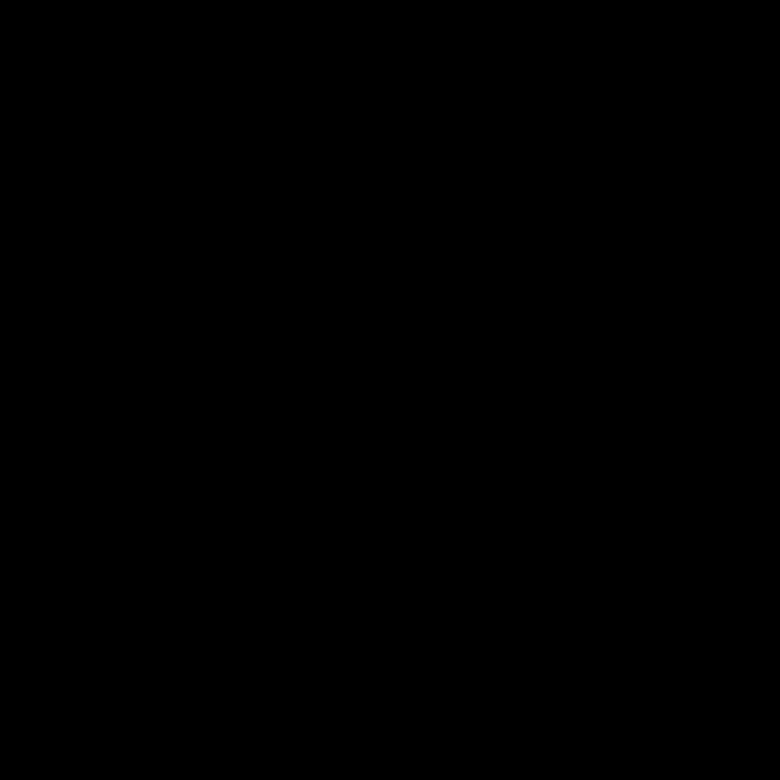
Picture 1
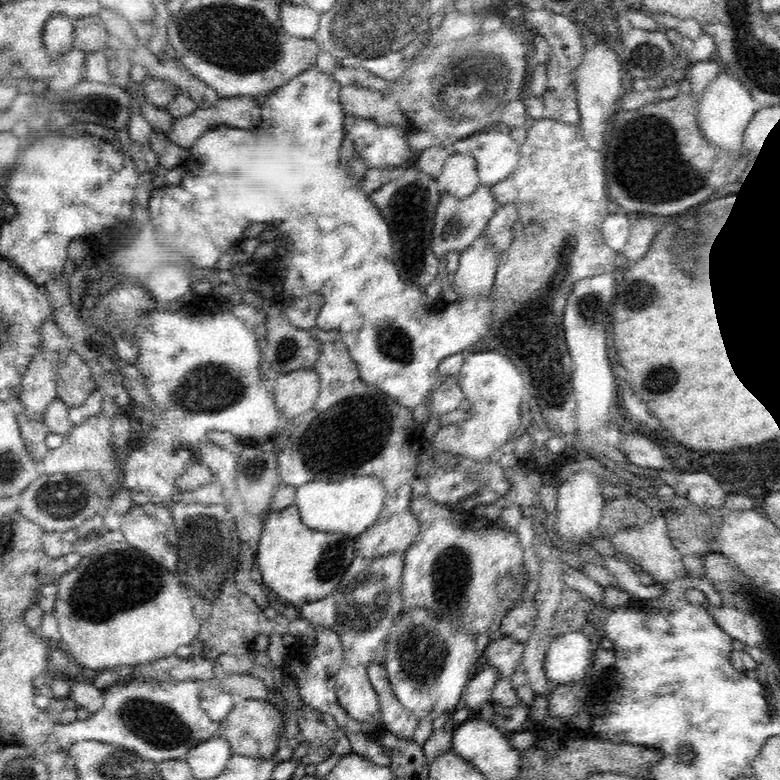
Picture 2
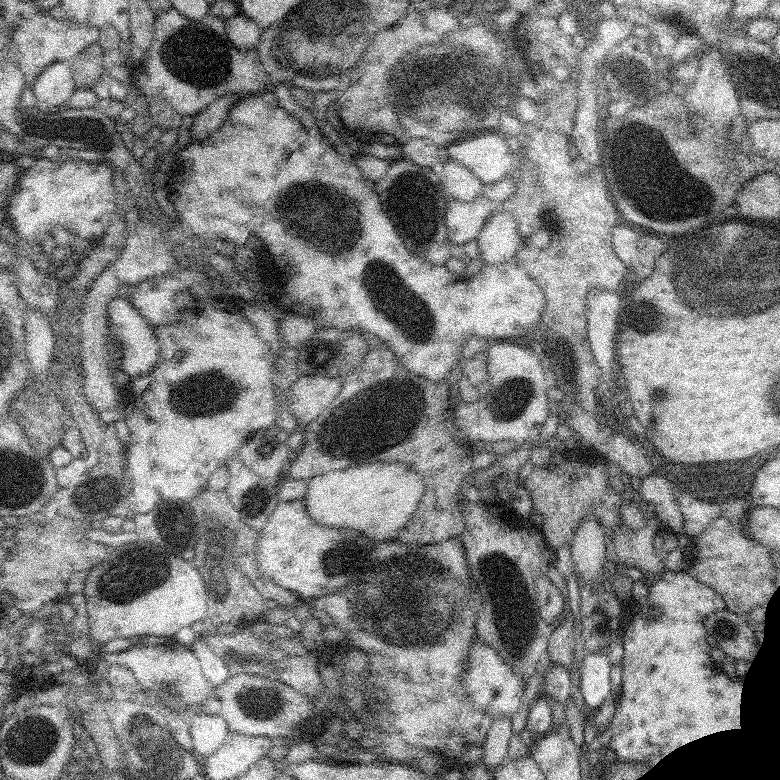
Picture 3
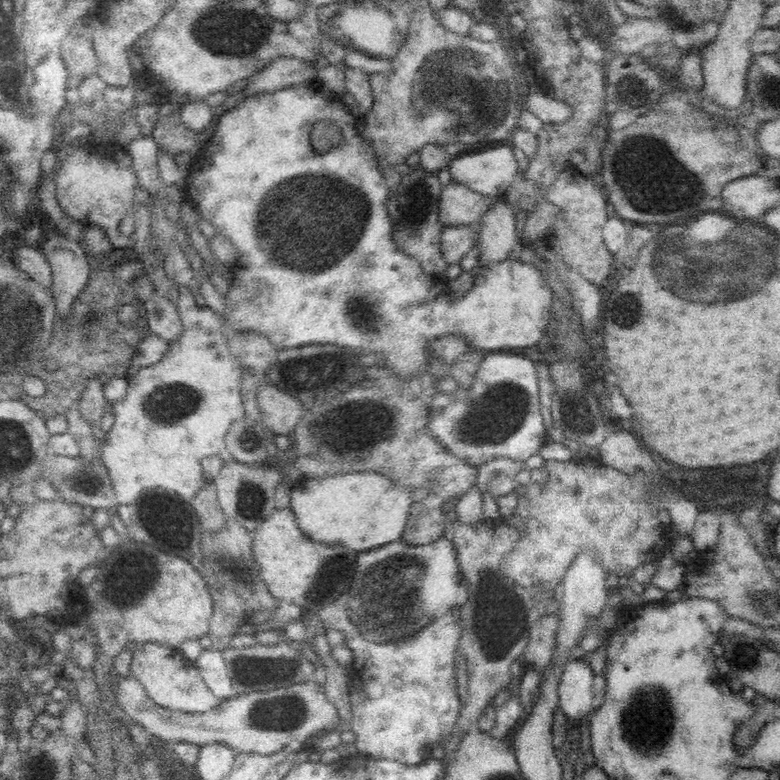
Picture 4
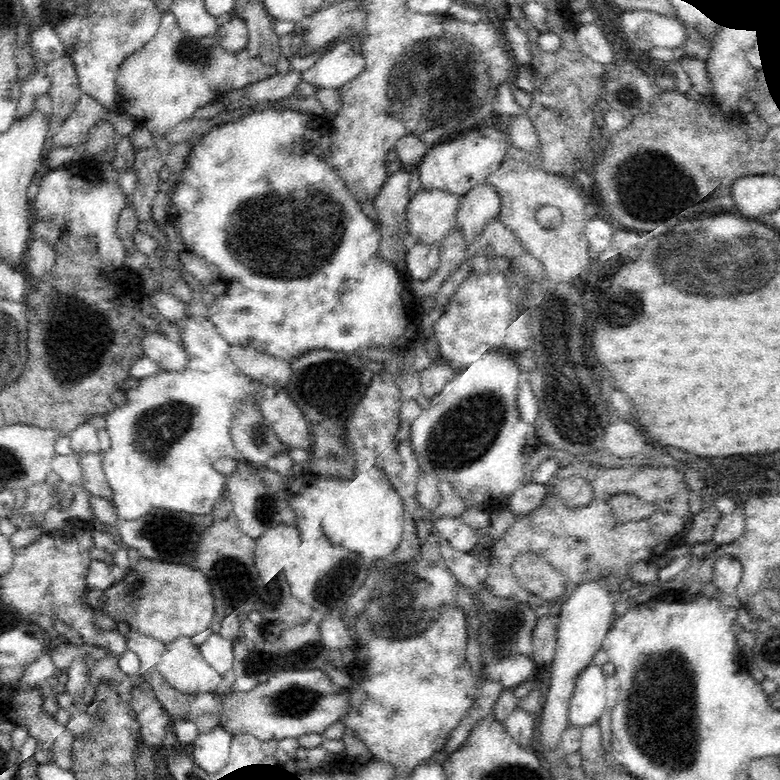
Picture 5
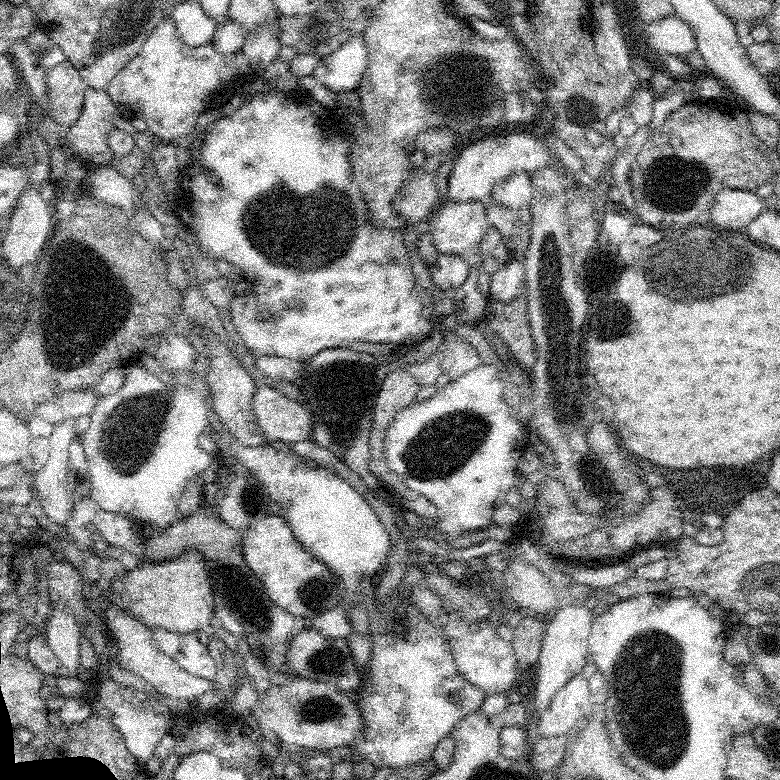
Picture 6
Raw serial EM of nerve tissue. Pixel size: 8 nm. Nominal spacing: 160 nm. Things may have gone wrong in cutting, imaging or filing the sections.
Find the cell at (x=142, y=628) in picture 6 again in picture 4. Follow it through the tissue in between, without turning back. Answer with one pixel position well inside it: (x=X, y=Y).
(x=173, y=681)

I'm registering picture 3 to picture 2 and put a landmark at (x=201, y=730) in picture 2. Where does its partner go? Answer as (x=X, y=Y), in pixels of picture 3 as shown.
(x=206, y=696)

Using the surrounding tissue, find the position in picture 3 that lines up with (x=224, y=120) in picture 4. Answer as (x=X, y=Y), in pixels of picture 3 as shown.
(x=196, y=141)

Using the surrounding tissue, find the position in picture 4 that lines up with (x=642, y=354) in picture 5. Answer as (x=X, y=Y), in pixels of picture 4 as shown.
(x=634, y=360)

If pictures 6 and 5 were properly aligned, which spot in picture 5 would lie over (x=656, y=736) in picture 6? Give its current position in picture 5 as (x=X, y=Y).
(x=669, y=749)

